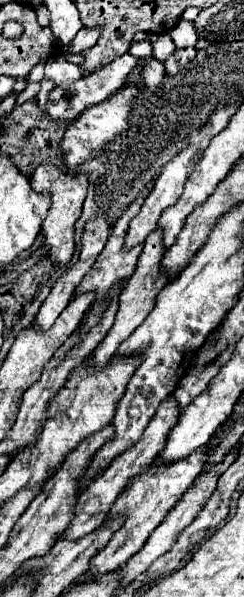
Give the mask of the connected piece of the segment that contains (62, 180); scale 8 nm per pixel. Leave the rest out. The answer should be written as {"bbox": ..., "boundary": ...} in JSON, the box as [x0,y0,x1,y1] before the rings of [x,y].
{"bbox":[31,164,87,266],"boundary":[[[41,164],[41,166],[37,166],[37,170],[31,176],[31,188],[35,192],[47,192],[51,196],[51,208],[43,222],[41,234],[49,248],[51,262],[65,266],[65,264],[69,264],[73,250],[75,250],[73,232],[75,232],[75,222],[81,216],[81,206],[83,206],[83,200],[87,194],[87,176],[85,174],[67,174],[55,166]]]}

